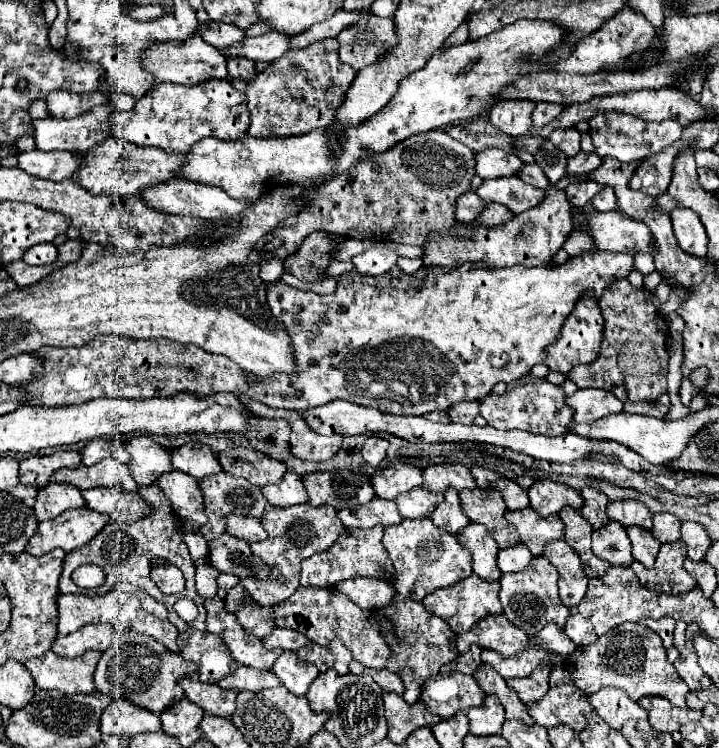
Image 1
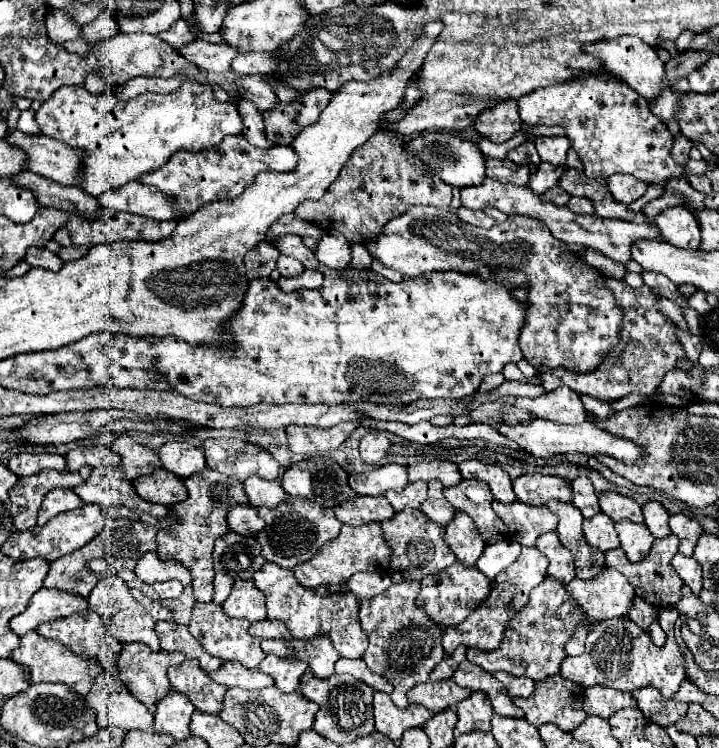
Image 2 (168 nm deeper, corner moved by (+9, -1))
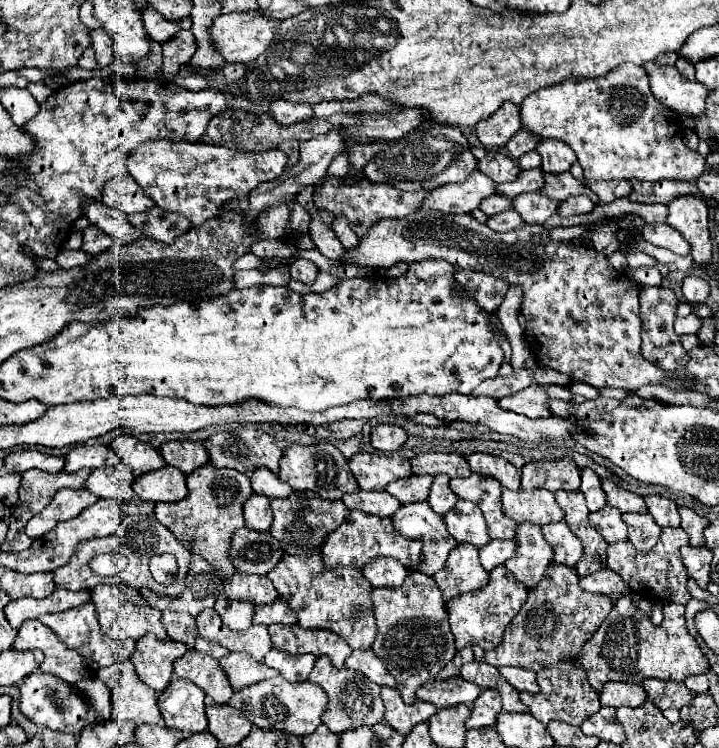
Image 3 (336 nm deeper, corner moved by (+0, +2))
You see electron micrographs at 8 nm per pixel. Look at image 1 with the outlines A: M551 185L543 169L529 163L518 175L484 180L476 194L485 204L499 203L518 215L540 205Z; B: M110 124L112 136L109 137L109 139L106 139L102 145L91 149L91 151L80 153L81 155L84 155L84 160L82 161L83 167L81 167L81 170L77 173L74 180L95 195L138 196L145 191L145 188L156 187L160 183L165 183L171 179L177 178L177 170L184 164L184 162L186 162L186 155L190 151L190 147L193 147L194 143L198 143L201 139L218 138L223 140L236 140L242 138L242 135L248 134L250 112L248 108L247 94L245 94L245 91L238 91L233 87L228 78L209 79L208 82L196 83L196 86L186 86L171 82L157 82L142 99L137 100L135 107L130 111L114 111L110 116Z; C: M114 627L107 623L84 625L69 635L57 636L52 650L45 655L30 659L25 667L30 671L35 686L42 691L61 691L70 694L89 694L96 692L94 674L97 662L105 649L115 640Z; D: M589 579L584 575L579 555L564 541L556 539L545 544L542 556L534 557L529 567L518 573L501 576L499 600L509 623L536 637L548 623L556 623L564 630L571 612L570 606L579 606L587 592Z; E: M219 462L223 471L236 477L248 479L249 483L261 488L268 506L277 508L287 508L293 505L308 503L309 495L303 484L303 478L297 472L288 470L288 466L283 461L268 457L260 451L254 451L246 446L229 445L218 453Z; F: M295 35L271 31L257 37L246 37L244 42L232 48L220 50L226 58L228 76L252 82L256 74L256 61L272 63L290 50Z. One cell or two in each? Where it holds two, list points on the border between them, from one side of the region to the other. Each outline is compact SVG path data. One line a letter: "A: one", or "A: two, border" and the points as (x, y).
A: two, border (518, 175), (529, 185), (545, 191)
B: two, border (112, 136), (132, 142), (135, 145), (160, 147), (167, 153), (187, 152)
C: two, border (51, 650), (69, 658), (75, 658), (87, 650), (98, 650), (101, 653)
D: two, border (542, 556), (556, 569), (557, 594), (560, 601), (568, 607)
E: two, border (287, 469), (278, 481), (261, 488)
F: two, border (226, 58), (228, 56), (245, 56), (254, 62)

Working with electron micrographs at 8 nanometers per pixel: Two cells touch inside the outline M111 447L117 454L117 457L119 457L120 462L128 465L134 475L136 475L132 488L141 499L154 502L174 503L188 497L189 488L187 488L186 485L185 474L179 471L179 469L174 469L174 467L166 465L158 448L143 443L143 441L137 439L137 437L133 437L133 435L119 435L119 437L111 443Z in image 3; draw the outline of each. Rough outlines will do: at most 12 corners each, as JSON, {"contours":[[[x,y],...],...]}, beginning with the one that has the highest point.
{"contours":[[[133,435],[111,447],[136,477],[166,466],[158,448]],[[170,465],[136,477],[141,499],[174,503],[189,495],[185,474]]]}

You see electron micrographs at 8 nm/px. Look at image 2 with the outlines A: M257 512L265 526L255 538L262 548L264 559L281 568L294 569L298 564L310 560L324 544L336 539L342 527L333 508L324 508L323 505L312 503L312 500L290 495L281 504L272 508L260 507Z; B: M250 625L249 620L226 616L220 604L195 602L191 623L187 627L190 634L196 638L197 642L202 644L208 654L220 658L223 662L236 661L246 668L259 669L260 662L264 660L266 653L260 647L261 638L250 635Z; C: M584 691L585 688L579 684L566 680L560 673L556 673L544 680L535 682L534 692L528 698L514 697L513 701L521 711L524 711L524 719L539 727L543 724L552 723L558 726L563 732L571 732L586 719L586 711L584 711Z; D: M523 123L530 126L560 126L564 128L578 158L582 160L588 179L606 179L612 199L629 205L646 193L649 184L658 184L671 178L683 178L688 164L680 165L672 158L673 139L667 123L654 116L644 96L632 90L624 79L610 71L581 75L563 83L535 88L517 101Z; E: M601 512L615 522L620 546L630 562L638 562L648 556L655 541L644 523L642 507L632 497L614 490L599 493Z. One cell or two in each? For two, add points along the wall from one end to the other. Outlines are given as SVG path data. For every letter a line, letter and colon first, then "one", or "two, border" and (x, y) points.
A: one
B: one
C: one
D: two, border (606, 179), (613, 174), (628, 174), (644, 181), (648, 185)
E: two, border (615, 523), (624, 518), (642, 523)

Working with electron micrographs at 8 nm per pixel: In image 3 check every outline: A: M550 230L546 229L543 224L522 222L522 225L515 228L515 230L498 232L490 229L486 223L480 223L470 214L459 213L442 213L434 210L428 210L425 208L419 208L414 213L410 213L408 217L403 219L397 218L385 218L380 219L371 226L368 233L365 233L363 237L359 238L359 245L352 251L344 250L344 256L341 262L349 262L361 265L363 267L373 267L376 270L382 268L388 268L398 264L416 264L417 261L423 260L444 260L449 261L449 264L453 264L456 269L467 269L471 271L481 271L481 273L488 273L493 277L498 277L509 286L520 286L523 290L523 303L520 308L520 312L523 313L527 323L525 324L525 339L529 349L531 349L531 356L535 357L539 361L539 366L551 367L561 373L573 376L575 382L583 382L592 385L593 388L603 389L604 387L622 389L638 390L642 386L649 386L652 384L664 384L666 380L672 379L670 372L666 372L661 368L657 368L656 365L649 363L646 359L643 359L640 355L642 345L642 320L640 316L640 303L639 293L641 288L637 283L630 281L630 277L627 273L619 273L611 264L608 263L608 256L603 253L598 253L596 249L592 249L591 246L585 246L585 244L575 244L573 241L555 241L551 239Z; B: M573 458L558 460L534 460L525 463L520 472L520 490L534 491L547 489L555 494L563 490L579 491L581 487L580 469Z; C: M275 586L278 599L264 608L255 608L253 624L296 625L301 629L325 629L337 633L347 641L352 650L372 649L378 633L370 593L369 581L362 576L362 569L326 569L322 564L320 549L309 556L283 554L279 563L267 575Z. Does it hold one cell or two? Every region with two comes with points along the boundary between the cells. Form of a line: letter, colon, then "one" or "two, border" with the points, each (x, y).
A: one
B: one
C: two, border (278, 598), (297, 615), (298, 623)

